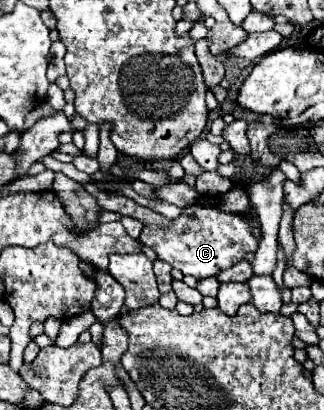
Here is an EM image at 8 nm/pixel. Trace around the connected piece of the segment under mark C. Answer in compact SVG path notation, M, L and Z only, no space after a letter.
M198 203L186 207L184 213L172 221L172 229L144 229L140 241L154 249L158 259L196 279L216 277L222 269L236 265L246 253L254 253L258 249L258 241L252 235L252 227L246 217L222 213L218 207L202 207Z

